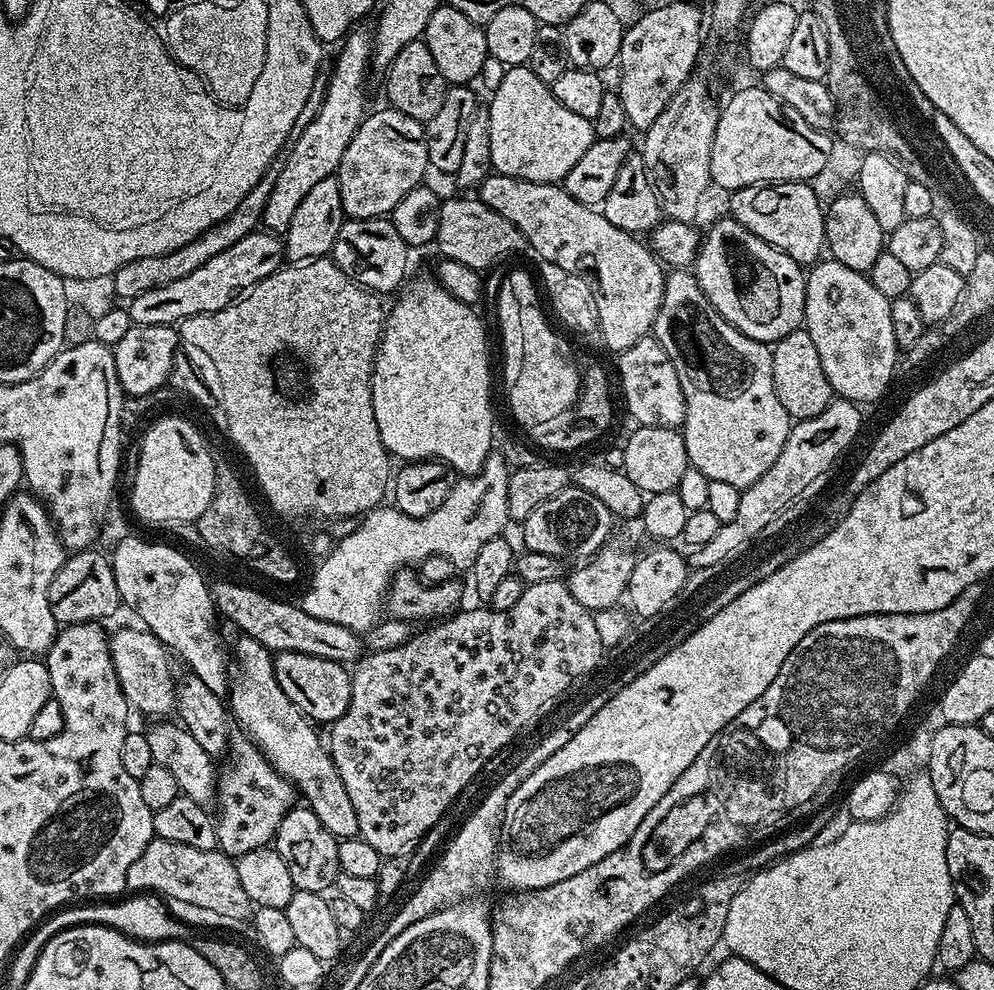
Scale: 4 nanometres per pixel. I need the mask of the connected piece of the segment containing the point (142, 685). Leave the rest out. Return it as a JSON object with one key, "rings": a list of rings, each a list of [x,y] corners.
{"rings":[[[140,626],[135,627],[120,628],[116,633],[113,631],[108,642],[122,694],[135,711],[137,708],[148,716],[156,716],[152,718],[167,717],[164,715],[174,708],[174,675],[168,665],[169,653],[154,633]]]}

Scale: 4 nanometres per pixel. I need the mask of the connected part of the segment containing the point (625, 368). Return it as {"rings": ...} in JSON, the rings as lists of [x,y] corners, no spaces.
{"rings":[[[655,335],[642,337],[634,346],[619,353],[616,368],[620,371],[620,388],[624,391],[624,404],[628,412],[645,428],[679,429],[684,422],[684,395],[678,382],[678,370],[670,362],[670,354],[662,350]]]}

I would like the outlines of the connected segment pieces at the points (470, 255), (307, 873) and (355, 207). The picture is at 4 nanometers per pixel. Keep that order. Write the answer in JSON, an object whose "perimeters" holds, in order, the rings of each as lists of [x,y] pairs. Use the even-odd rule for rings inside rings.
{"perimeters":[[[[456,194],[453,200],[441,199],[438,214],[438,230],[436,231],[435,247],[440,247],[440,256],[446,260],[460,262],[463,266],[484,270],[515,252],[529,251],[528,239],[514,226],[514,222],[502,218],[498,210],[490,210],[478,198],[467,200],[467,195]]],[[[293,806],[282,818],[282,822],[276,831],[274,841],[276,853],[290,866],[290,878],[294,878],[294,886],[298,892],[327,893],[336,883],[336,877],[340,875],[340,863],[338,862],[338,840],[331,832],[322,826],[316,814],[307,806]]],[[[383,106],[377,112],[369,111],[358,126],[354,138],[350,138],[350,146],[346,146],[346,154],[342,154],[342,162],[336,167],[335,178],[338,182],[338,194],[342,194],[342,210],[349,220],[369,220],[375,216],[387,217],[410,194],[410,190],[421,187],[424,171],[429,171],[428,138],[423,123],[410,114],[402,114],[391,106]]]]}

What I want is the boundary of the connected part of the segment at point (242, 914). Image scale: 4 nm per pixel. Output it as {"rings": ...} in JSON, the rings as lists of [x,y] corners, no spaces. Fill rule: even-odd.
{"rings":[[[153,838],[146,850],[138,854],[138,862],[130,866],[128,888],[140,894],[153,892],[164,898],[178,898],[179,901],[226,914],[237,922],[247,921],[254,911],[252,900],[246,890],[242,890],[233,857],[219,850],[194,850],[194,846],[178,846],[178,842]]]}

